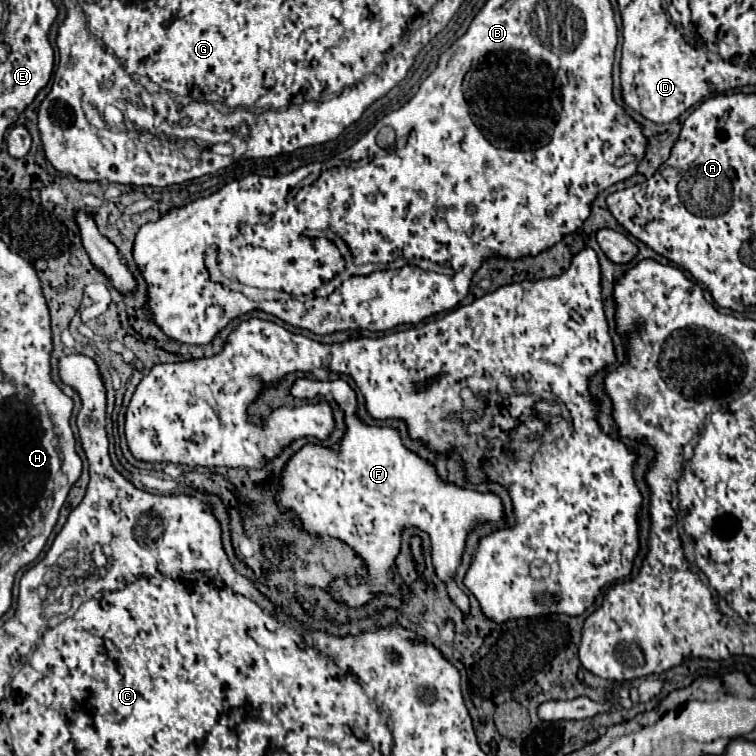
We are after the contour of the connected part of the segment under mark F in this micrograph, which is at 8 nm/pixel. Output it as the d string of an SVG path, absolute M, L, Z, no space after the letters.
M297 378L293 382L289 394L293 398L301 398L301 400L315 398L315 396L331 396L345 414L345 432L333 448L327 448L321 444L305 444L299 452L295 452L289 458L289 462L279 472L271 474L271 482L269 482L269 478L265 482L261 482L261 486L275 490L275 502L281 512L295 512L295 522L299 526L303 526L303 530L307 530L311 536L339 538L343 544L347 544L355 552L357 558L361 558L365 562L365 570L367 570L365 580L351 582L349 578L339 576L339 578L333 578L325 586L325 590L331 594L331 598L335 602L347 604L349 608L361 608L369 600L373 600L373 596L377 596L377 594L403 594L403 592L407 592L407 584L401 580L395 580L391 576L391 572L395 570L395 558L401 552L403 530L417 528L421 532L427 532L431 538L431 562L433 562L437 578L445 584L451 602L463 612L463 616L469 616L469 610L471 610L469 598L455 584L453 576L455 576L457 566L461 564L467 534L475 526L485 524L485 522L505 522L501 498L493 492L475 492L475 490L459 488L453 482L447 484L437 474L437 470L431 462L423 460L421 456L413 454L411 450L407 450L403 446L397 428L363 424L357 418L355 390L341 378L339 380L325 380L325 382L311 380L311 378Z

